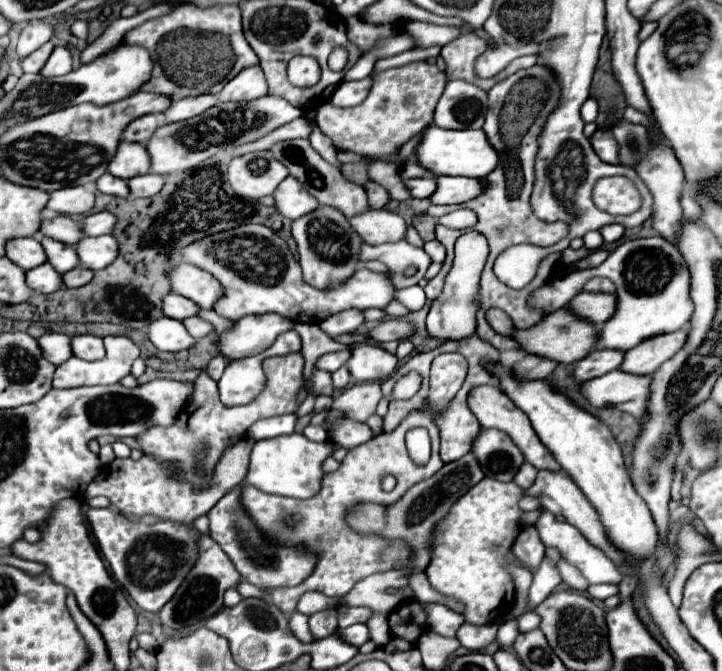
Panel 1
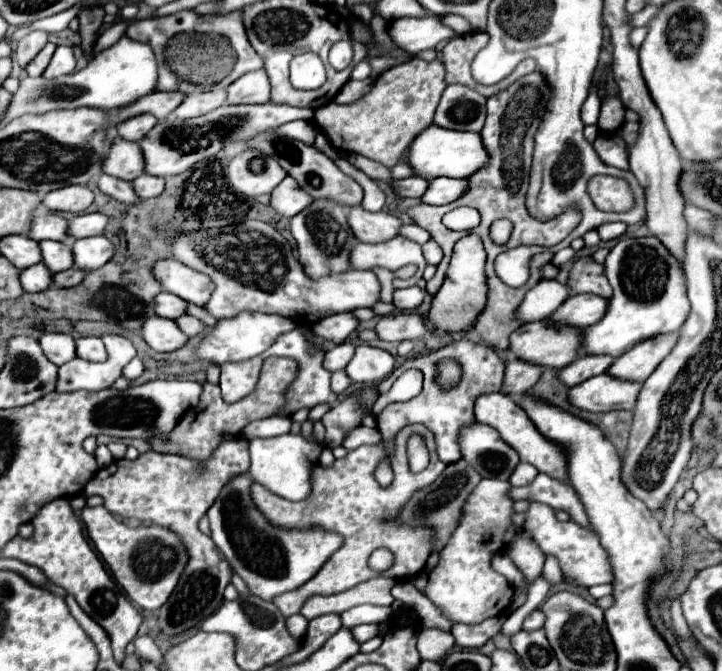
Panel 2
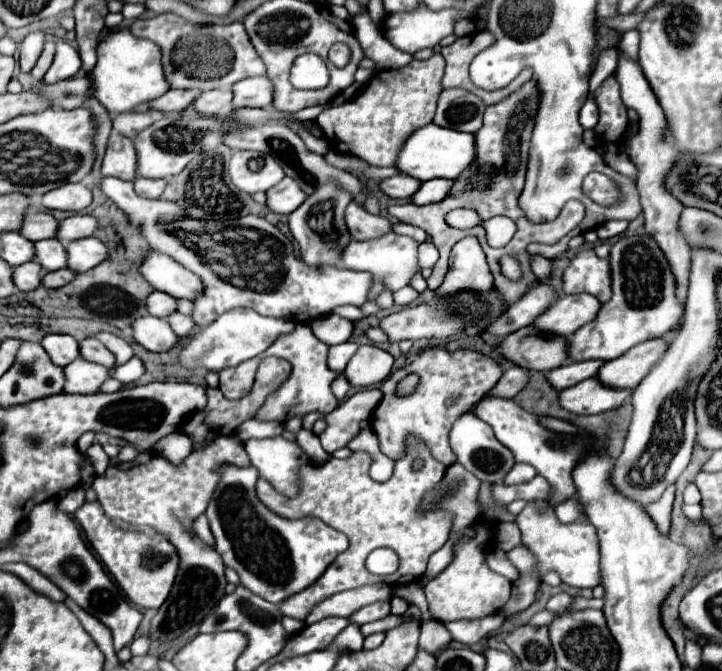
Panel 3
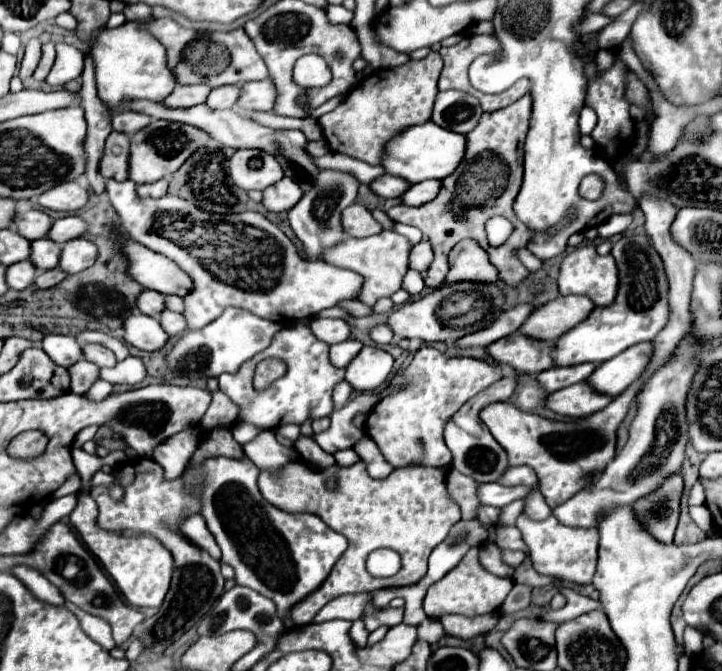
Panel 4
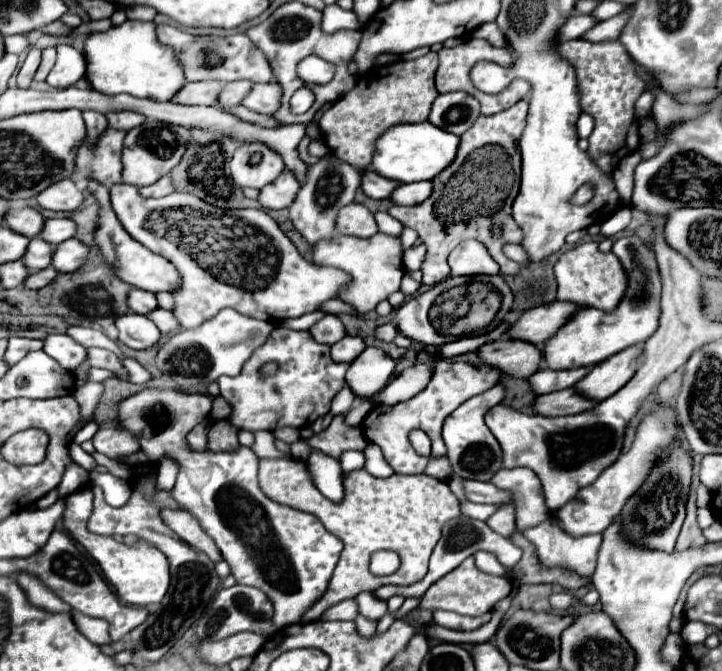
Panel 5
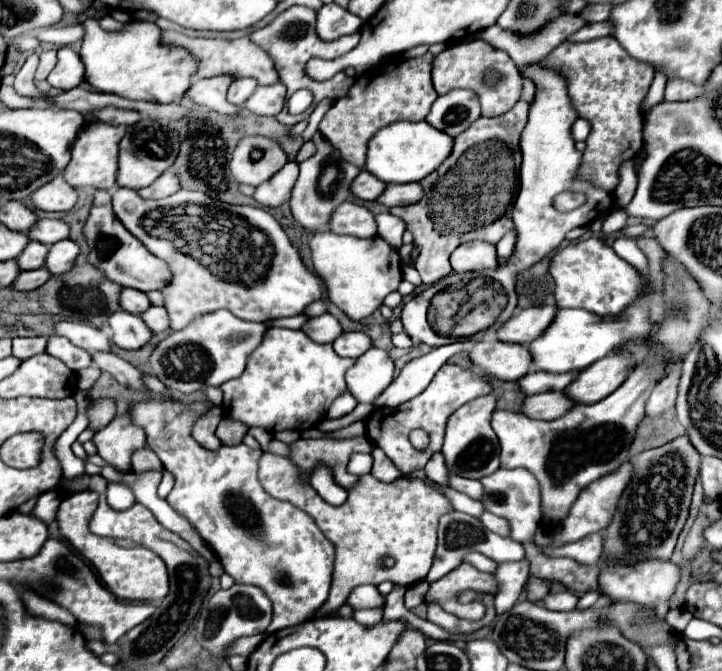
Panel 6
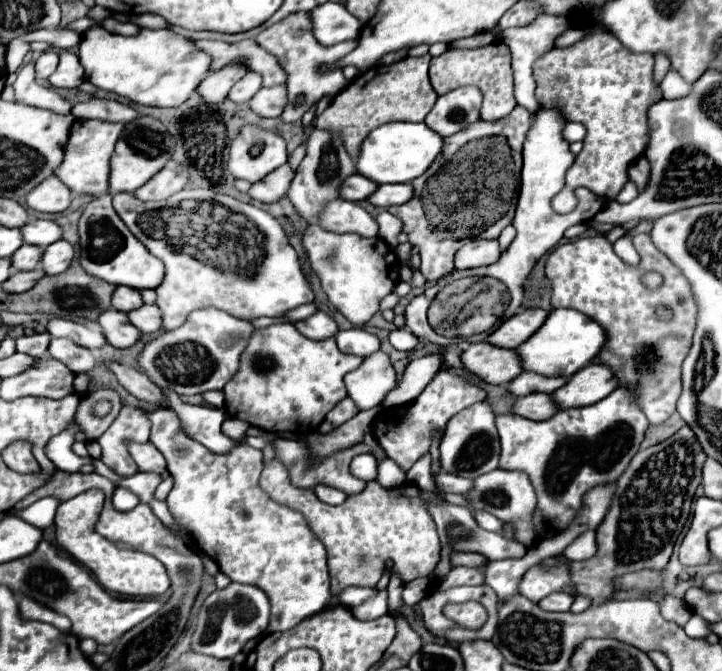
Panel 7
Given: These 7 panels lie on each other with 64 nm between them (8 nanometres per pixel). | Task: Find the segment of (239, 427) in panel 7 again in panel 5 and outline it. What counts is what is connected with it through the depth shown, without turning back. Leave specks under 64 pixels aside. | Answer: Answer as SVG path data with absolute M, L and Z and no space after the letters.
M230 420L214 422L214 426L210 428L210 450L218 452L218 450L238 448L240 446L238 432L240 432L240 428L236 428Z

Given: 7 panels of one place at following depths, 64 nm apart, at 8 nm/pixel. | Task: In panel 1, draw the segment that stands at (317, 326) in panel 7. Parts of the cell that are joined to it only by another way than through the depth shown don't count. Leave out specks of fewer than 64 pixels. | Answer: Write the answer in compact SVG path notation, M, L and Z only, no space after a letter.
M344 310L344 312L338 312L330 318L326 318L324 322L320 322L320 330L326 332L328 336L340 336L340 334L352 334L360 328L360 324L364 322L362 318L362 312L360 310Z

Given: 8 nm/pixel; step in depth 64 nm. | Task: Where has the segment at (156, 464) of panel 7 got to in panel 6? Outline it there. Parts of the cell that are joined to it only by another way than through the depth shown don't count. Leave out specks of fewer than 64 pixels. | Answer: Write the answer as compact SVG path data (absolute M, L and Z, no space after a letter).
M148 446L138 448L132 452L132 470L134 472L146 472L146 470L162 470L162 462L158 460L158 456L148 450Z

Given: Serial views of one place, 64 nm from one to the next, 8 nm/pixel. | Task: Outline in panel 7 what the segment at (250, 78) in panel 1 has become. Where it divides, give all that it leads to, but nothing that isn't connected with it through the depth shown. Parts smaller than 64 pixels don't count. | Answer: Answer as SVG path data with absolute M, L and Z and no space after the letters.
M274 86L274 88L260 88L258 94L250 100L250 108L266 118L278 118L288 104L286 98L286 86Z

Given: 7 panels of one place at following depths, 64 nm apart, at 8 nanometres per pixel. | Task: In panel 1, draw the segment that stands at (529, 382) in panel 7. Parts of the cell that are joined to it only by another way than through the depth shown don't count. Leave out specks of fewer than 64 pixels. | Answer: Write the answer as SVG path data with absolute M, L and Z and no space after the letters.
M592 350L586 358L576 362L576 368L572 370L572 378L576 382L586 382L590 378L602 376L606 372L612 372L620 366L624 354L614 354L614 350Z

